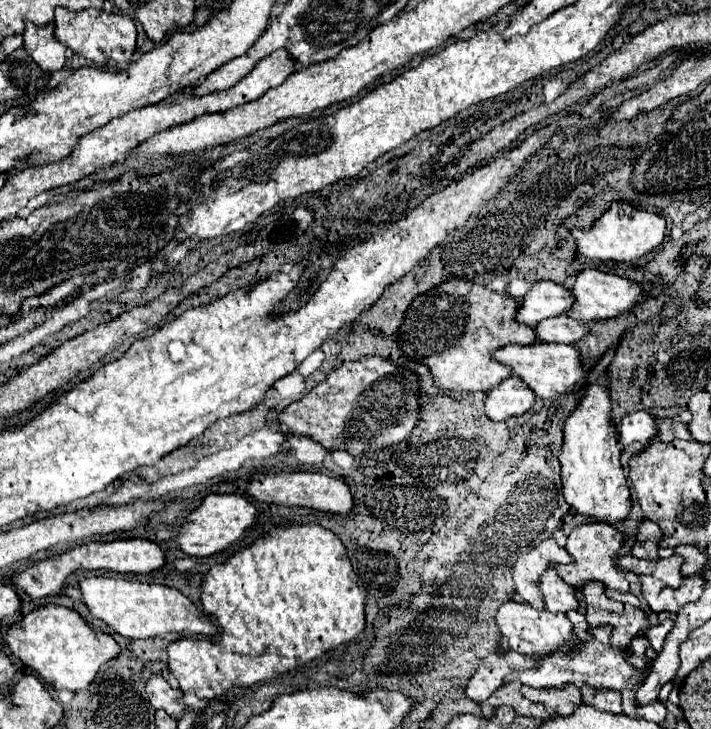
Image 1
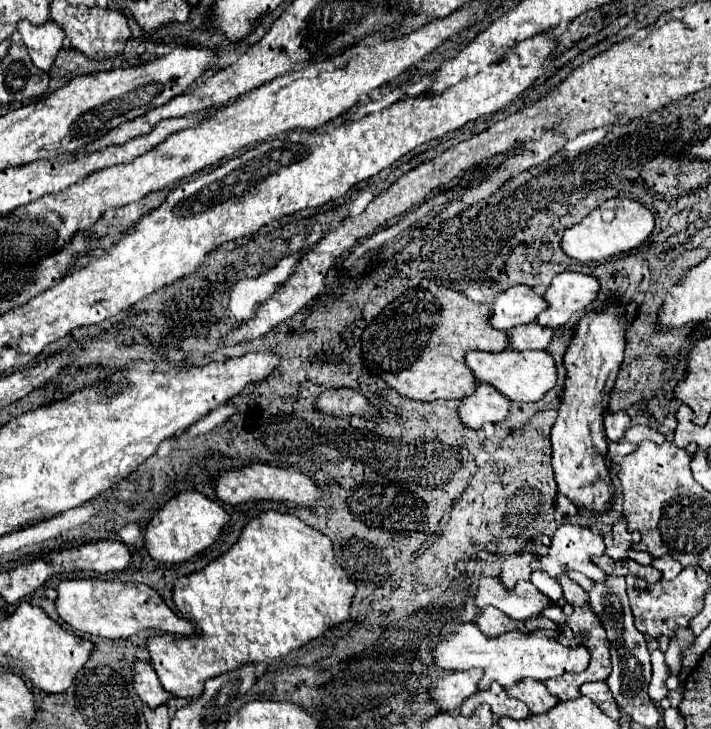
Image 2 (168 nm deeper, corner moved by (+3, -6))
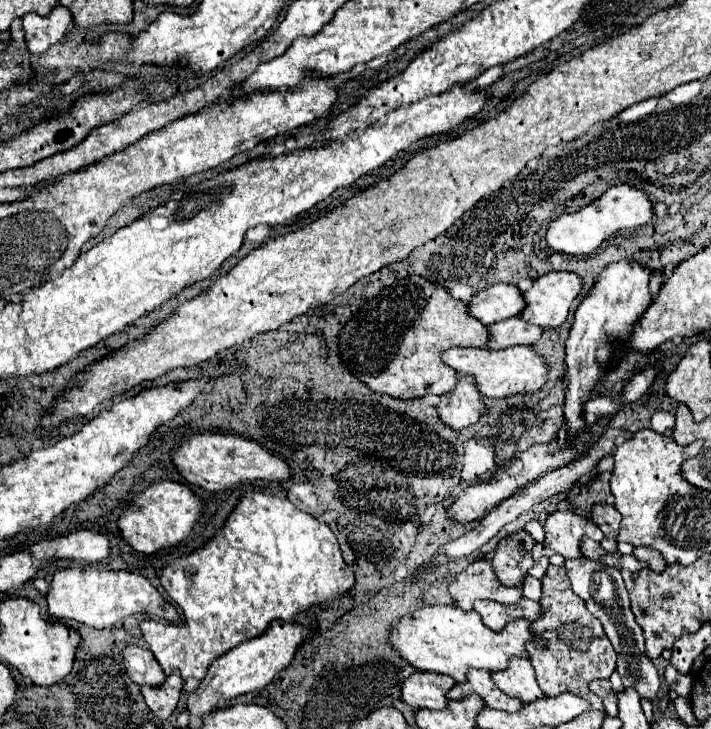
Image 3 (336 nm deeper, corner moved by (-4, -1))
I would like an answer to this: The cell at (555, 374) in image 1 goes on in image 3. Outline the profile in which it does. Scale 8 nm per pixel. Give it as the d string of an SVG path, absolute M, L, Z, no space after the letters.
M513 346L503 350L487 348L449 348L441 354L441 360L459 374L469 374L477 380L477 388L485 398L505 398L511 394L537 392L547 382L549 366L545 358L533 352L531 346Z

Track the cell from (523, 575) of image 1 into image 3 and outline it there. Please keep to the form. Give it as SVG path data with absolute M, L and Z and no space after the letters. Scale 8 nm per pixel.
M519 532L515 536L517 538L513 538L513 534L511 534L503 540L499 540L499 544L493 552L493 558L491 558L495 576L503 586L519 586L523 576L527 574L527 570L533 564L531 536L527 532Z

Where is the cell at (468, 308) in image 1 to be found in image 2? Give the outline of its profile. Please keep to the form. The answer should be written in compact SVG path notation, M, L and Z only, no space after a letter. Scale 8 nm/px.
M422 281L416 289L394 299L364 331L362 353L364 363L380 375L400 395L434 401L462 399L474 393L478 381L466 369L466 351L504 351L508 349L506 331L490 325L490 309L484 303L474 303L460 291Z

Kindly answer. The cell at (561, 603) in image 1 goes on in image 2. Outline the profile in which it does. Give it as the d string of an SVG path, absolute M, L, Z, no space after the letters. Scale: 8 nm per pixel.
M480 577L476 607L482 611L486 605L492 605L518 621L528 621L532 615L538 617L544 609L556 605L556 601L538 591L530 581L518 581L516 587L508 591L500 579Z

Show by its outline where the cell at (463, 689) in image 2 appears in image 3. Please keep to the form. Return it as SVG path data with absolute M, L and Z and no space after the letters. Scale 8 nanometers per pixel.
M415 672L403 680L401 700L413 708L443 710L449 704L447 692L453 688L453 684L455 680L451 676Z

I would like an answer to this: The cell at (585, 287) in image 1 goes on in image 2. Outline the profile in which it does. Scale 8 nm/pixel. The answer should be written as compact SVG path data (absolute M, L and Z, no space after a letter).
M560 273L554 277L544 299L550 307L538 315L538 323L546 327L562 327L572 315L582 313L598 299L600 283L592 275L584 273Z

